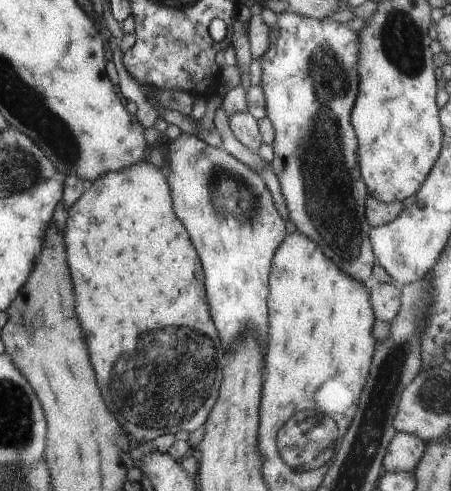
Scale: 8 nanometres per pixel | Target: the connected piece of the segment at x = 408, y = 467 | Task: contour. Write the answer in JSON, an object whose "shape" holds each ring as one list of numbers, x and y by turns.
{"shape":[[398,431,386,449,384,472,413,471,422,460,426,447,427,442,418,436]]}

